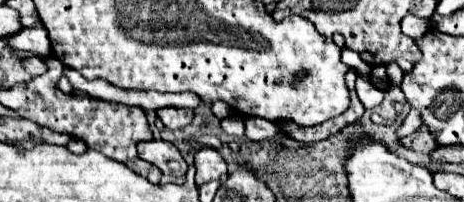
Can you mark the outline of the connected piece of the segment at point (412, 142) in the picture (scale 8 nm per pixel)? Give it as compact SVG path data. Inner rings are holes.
M421 125L413 135L403 137L403 139L401 139L401 145L407 147L407 149L413 149L413 151L417 151L417 153L431 153L437 143L435 143L433 135L429 133L429 129L427 129L425 125Z

